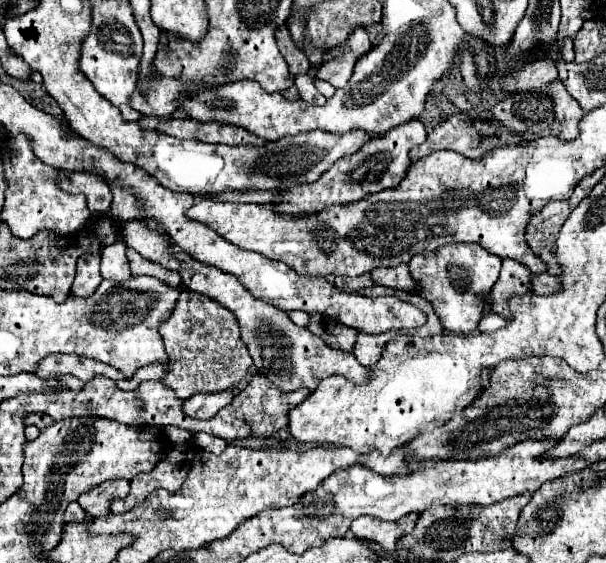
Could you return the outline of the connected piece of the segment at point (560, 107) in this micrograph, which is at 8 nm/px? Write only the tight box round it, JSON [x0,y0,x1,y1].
[547,78,583,140]

